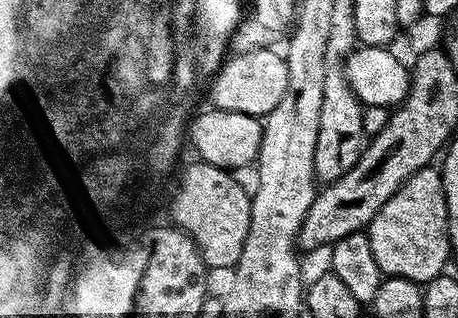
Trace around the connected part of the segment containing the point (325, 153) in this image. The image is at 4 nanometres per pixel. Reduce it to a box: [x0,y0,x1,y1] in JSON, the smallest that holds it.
[315,68,367,182]

